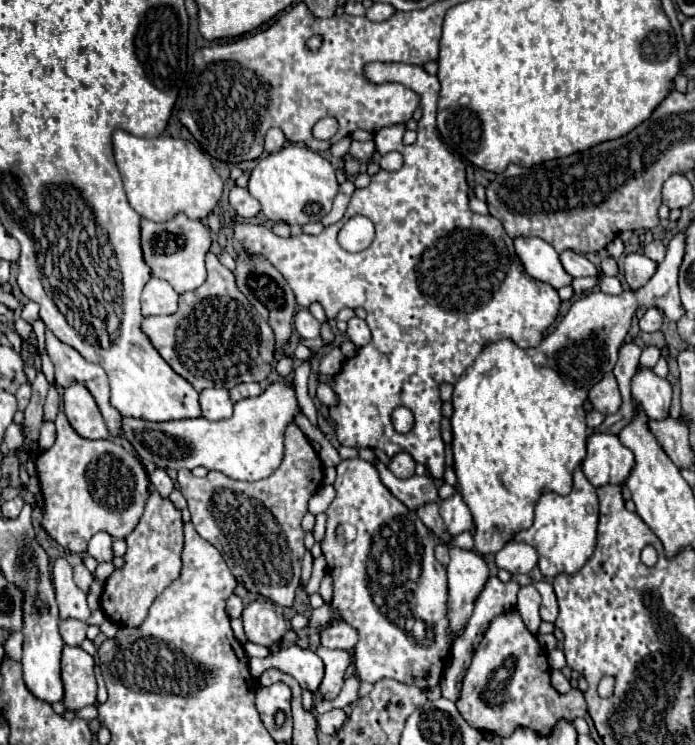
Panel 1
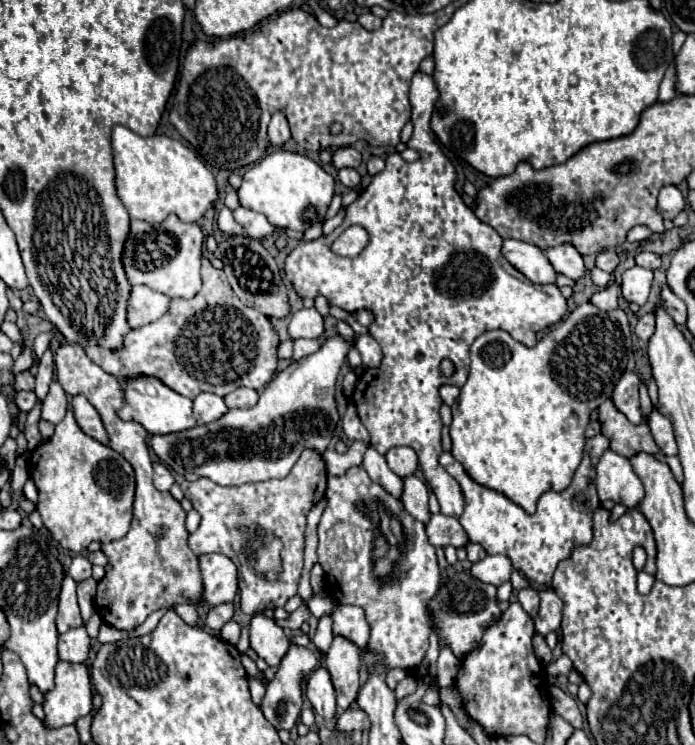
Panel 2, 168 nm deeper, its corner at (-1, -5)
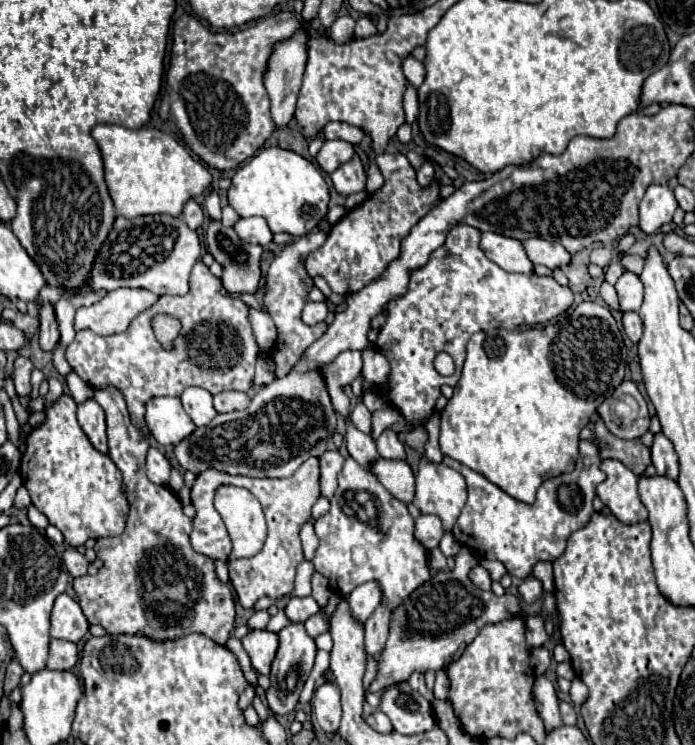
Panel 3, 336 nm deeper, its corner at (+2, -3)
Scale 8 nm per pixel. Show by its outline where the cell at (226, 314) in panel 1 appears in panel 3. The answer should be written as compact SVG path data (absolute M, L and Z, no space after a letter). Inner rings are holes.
M197 261L189 293L183 297L163 295L159 301L133 319L127 331L115 335L97 335L89 329L77 331L75 341L67 347L67 363L89 385L113 385L125 395L133 423L149 435L143 413L145 403L153 395L179 397L187 387L203 387L211 395L237 389L249 391L255 377L255 363L259 359L259 345L249 321L249 305L241 299L223 295L221 279L215 277L203 261ZM155 315L173 315L181 321L181 335L167 351L157 341L153 331Z

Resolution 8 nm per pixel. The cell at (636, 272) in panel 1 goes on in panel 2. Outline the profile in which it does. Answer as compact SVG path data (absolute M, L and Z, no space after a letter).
M632 267L622 273L622 295L628 303L644 305L648 301L650 287L652 287L652 271Z

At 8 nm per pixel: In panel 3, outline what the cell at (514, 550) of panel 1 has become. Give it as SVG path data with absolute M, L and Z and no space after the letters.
M481 565L473 567L471 573L469 573L469 577L471 577L471 581L473 581L477 587L481 587L483 591L489 591L489 589L491 589L491 577L489 577L489 571L487 571L485 567L481 567Z

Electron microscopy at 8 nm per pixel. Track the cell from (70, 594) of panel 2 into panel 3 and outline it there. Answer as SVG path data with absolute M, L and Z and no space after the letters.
M61 593L51 613L51 637L65 641L81 641L89 631L89 623L83 615L81 605L69 595Z

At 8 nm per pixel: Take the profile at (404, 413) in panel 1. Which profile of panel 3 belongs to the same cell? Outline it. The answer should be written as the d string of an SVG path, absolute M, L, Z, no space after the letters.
M393 429L383 431L375 443L377 443L377 451L383 459L401 459L401 461L405 459L405 447L397 439L397 433Z

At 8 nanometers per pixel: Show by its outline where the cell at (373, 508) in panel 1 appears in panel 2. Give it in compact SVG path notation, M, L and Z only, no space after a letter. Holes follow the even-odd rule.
M352 467L342 477L330 477L326 499L328 505L318 525L320 543L316 549L318 563L324 569L326 593L342 605L358 605L366 611L366 619L372 627L368 647L384 653L388 669L402 667L414 673L414 667L420 667L428 651L430 621L426 605L440 587L440 567L436 563L434 547L426 537L424 523L410 517L402 507L402 501L374 483L362 467ZM378 569L390 569L390 575L376 577Z

